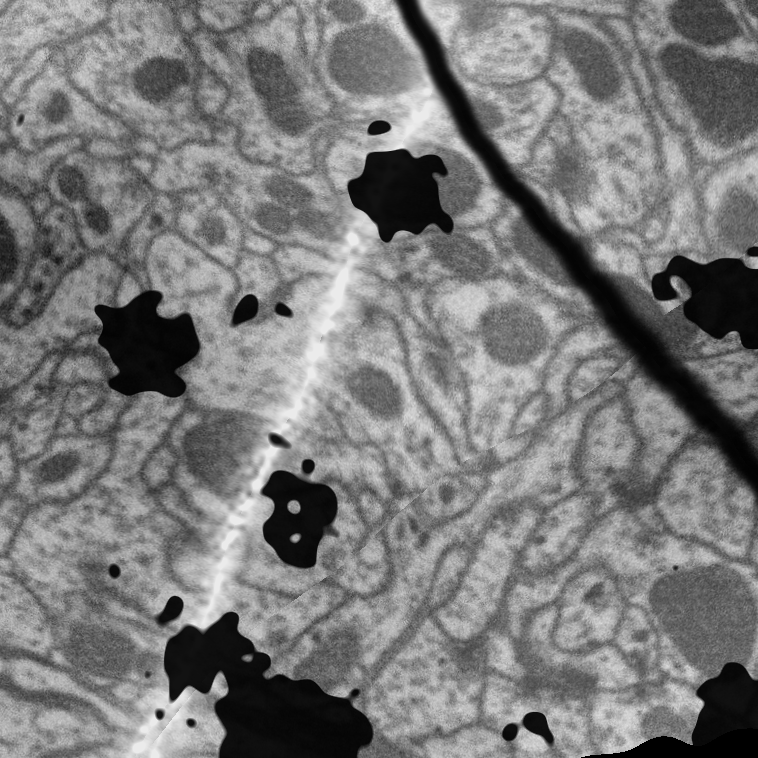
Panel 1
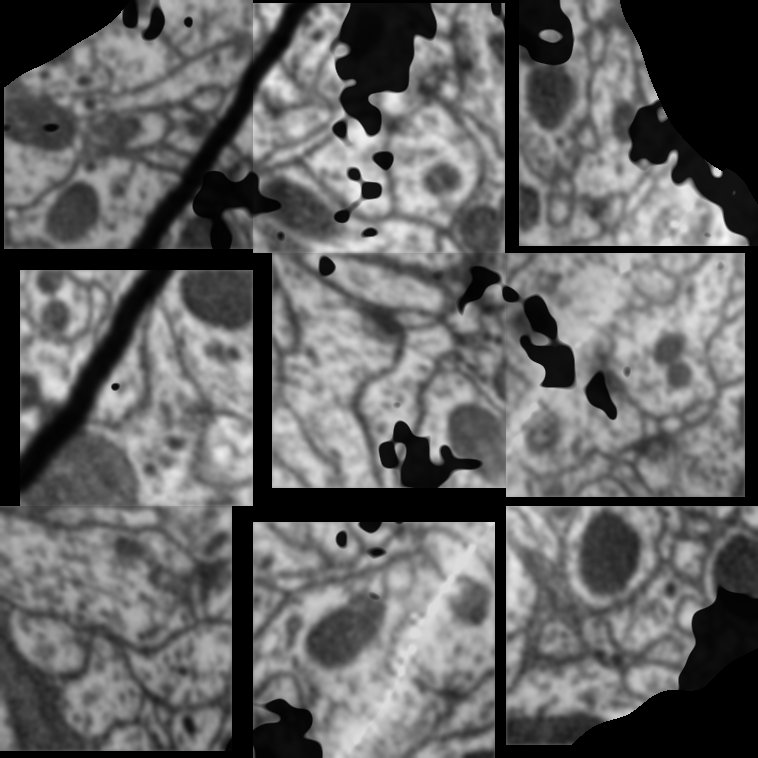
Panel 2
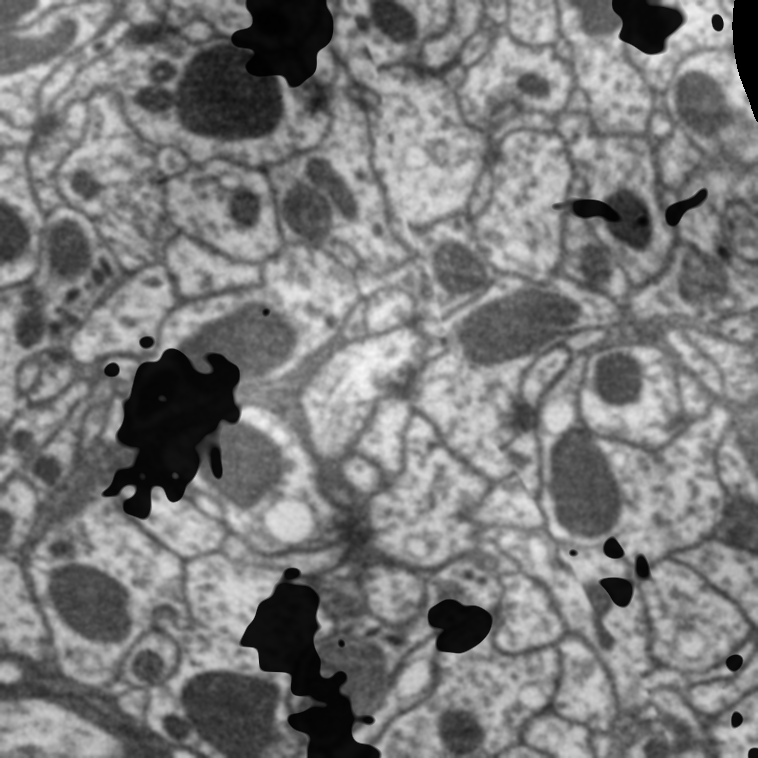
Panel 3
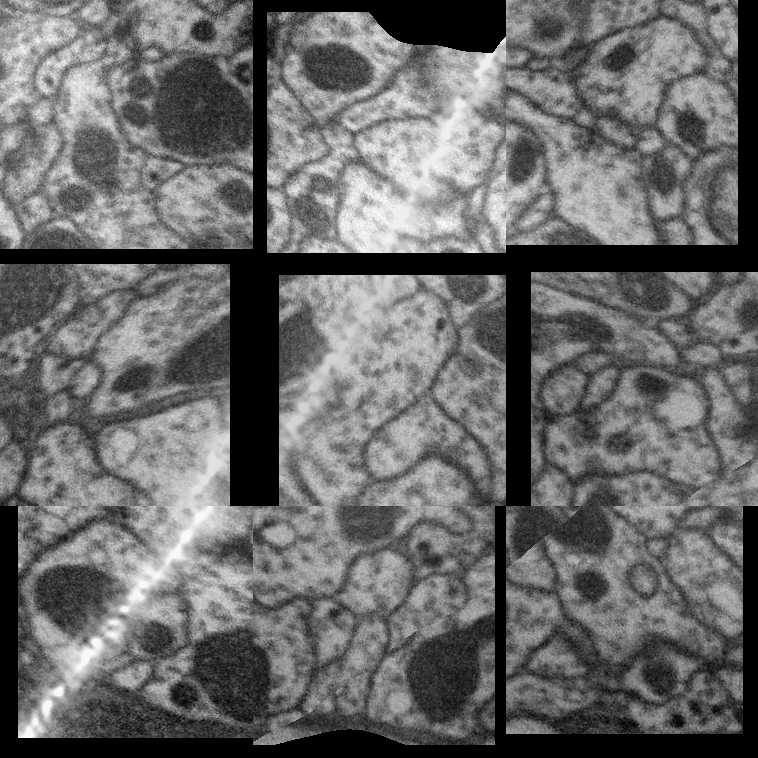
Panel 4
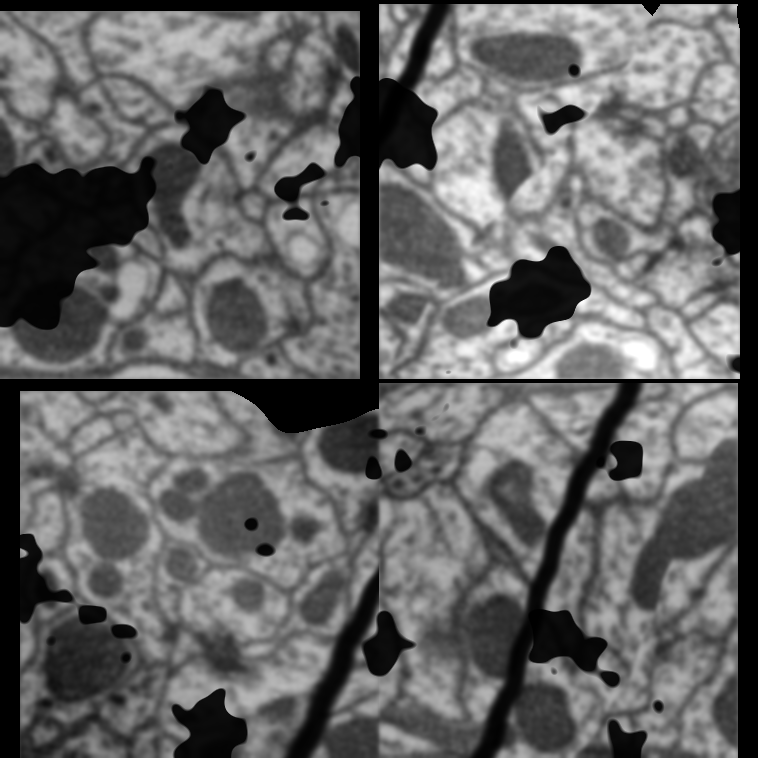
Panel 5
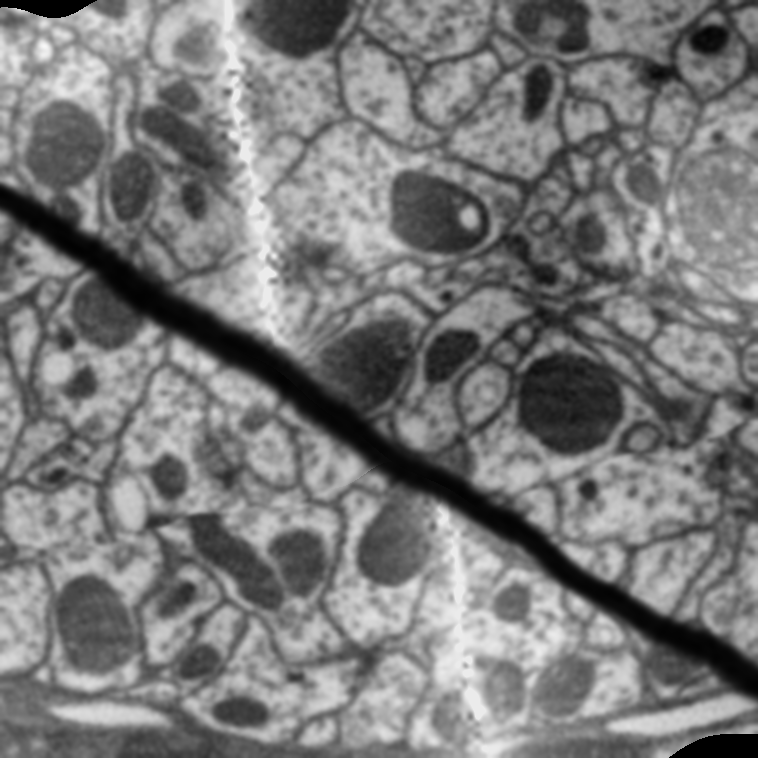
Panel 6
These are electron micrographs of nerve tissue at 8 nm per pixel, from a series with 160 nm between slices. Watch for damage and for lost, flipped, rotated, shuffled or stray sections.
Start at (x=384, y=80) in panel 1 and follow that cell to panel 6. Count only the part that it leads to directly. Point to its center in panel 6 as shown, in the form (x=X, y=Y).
(x=292, y=18)

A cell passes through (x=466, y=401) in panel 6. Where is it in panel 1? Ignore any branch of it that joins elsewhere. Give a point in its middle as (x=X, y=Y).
(x=590, y=378)

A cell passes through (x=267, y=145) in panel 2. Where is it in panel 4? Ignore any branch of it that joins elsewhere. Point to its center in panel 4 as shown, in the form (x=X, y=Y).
(x=77, y=337)

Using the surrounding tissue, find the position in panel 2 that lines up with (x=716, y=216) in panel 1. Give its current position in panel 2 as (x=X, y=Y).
(x=737, y=574)

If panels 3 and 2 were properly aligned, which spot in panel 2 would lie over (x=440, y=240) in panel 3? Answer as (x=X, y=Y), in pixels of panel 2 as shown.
(x=506, y=367)

